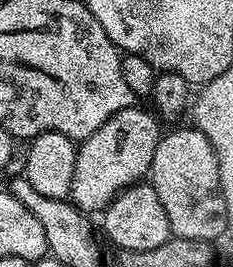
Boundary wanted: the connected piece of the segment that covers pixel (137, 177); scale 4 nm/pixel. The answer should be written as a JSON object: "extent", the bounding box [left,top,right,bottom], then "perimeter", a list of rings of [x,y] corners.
{"extent":[70,108,162,215],"perimeter":[[[147,108],[118,111],[94,135],[79,142],[74,163],[70,200],[85,215],[99,214],[123,189],[143,182],[149,176],[154,147],[158,147],[162,136],[162,125]]]}

